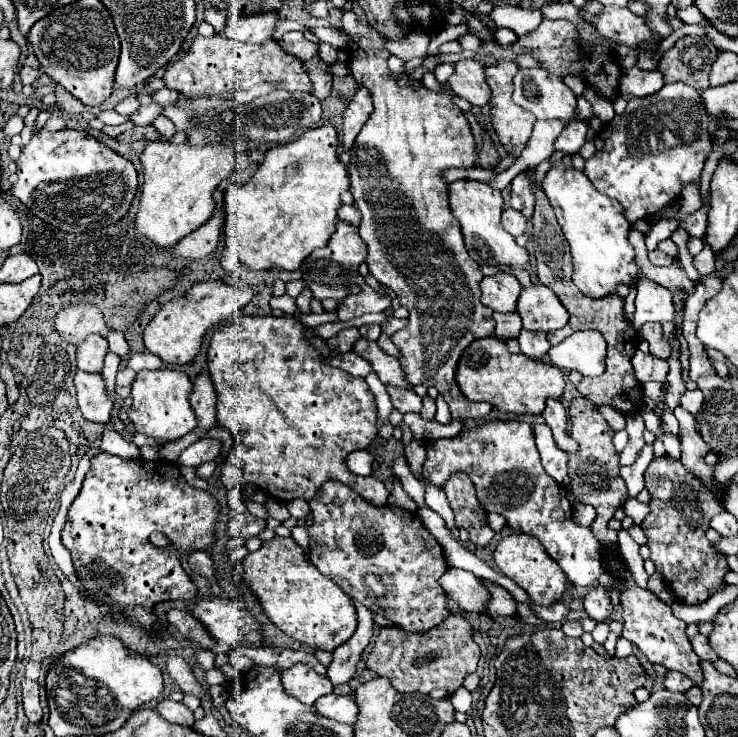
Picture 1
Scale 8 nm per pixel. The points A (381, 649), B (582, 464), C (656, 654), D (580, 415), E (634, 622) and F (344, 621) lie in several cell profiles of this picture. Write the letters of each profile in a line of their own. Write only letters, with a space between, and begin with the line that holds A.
A
B D
C E
F

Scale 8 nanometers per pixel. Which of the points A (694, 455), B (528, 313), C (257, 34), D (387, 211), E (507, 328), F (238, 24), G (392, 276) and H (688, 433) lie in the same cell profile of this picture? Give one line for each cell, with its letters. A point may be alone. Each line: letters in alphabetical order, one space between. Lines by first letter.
A H
B
C F
D G
E

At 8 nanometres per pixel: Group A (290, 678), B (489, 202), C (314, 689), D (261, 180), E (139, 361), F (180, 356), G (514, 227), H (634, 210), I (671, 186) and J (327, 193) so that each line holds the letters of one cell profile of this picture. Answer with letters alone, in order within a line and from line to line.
A C
B
D J
E
F
G
H I

